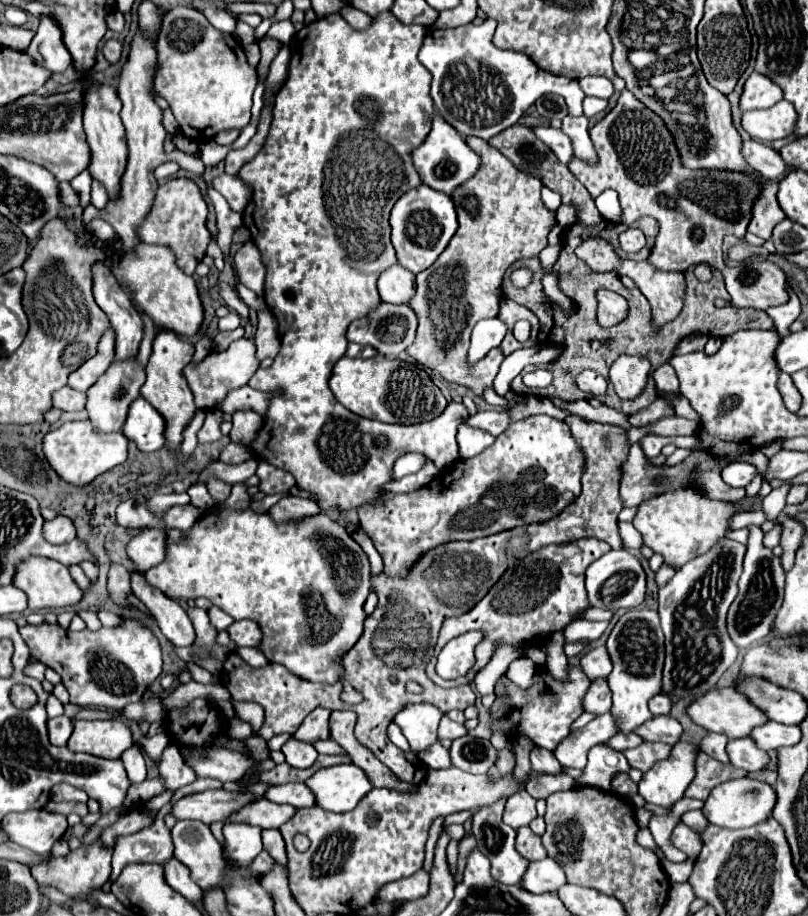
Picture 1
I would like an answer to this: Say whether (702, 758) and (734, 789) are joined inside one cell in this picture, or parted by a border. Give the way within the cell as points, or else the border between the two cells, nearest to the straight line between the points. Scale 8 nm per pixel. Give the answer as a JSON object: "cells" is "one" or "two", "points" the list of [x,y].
{"cells":"two","points":[[705,801],[716,786],[728,782],[728,780],[746,777]]}

